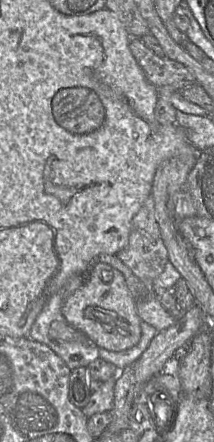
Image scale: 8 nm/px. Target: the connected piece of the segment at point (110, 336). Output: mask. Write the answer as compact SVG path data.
M106 263L91 265L83 285L65 300L62 314L70 326L109 351L128 350L141 339L141 319L136 311L136 301L123 275Z

